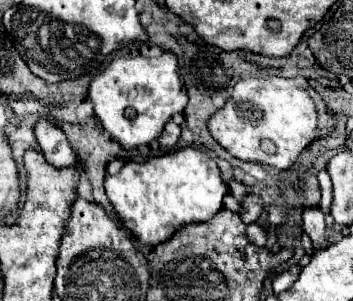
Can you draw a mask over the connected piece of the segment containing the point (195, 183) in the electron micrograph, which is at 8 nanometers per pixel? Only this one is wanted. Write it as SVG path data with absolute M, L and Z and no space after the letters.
M182 148L144 162L128 162L116 176L106 176L106 194L124 226L146 246L158 246L180 226L210 220L228 192L216 162L196 148Z

